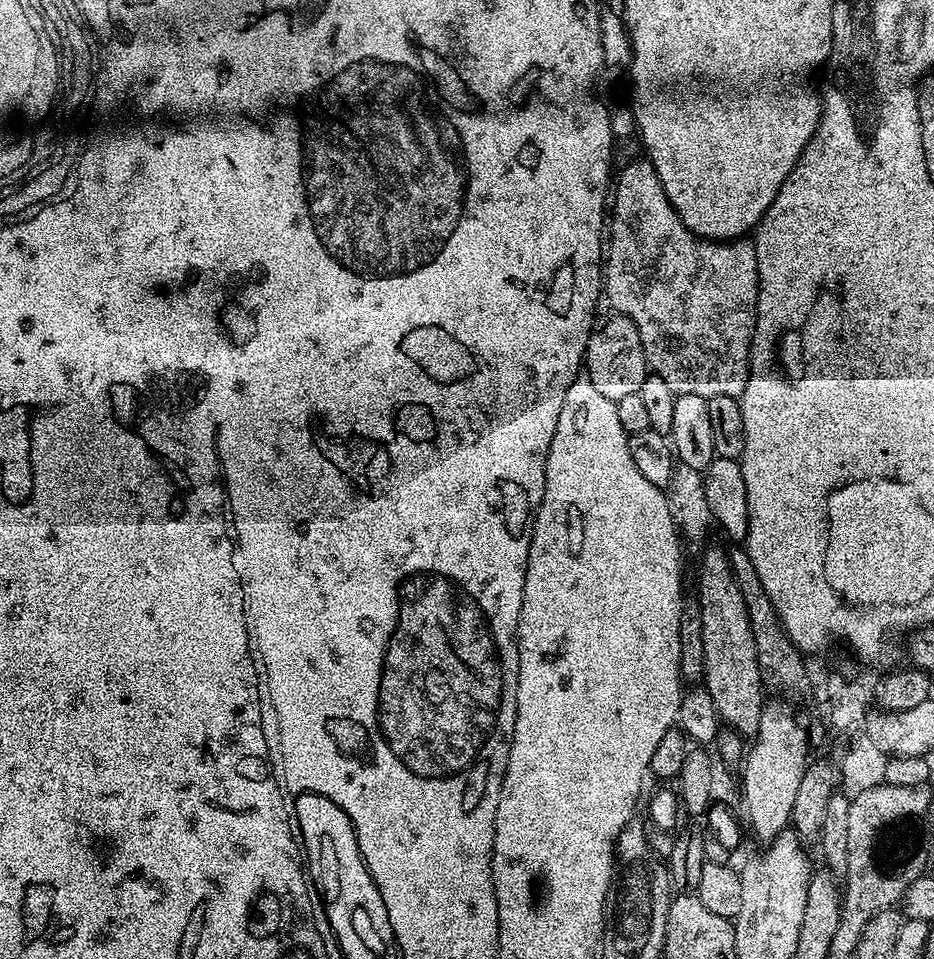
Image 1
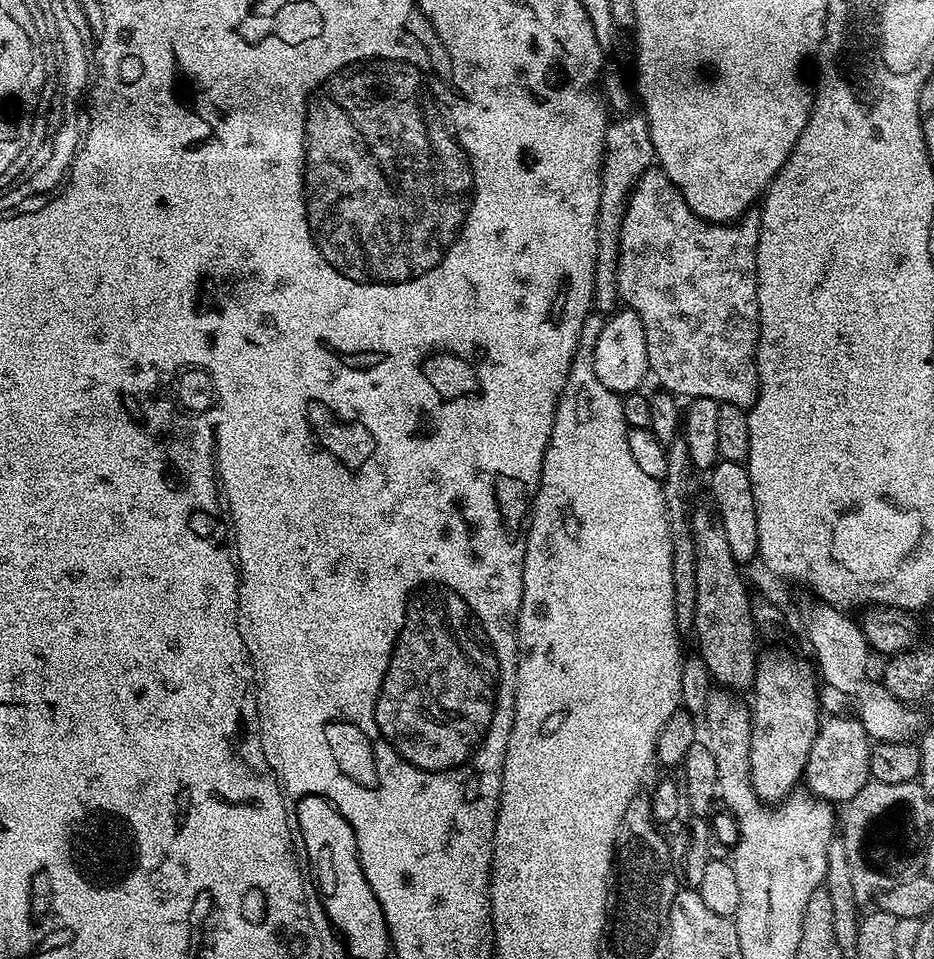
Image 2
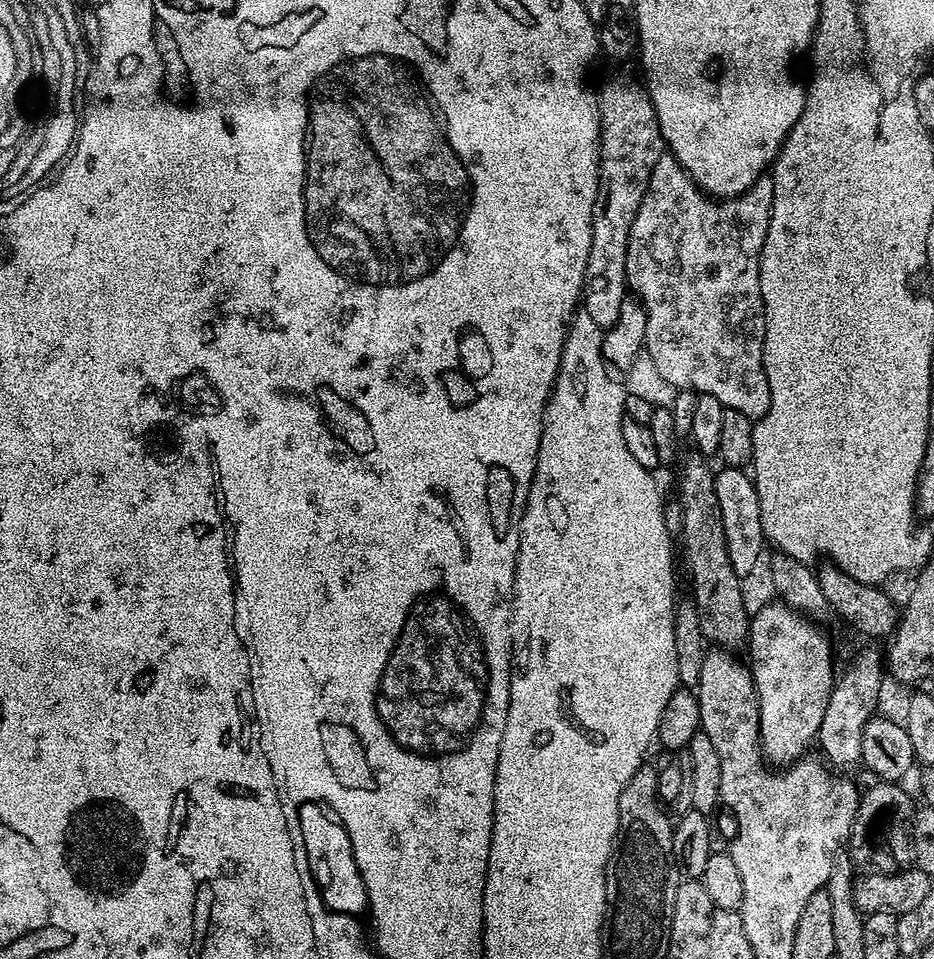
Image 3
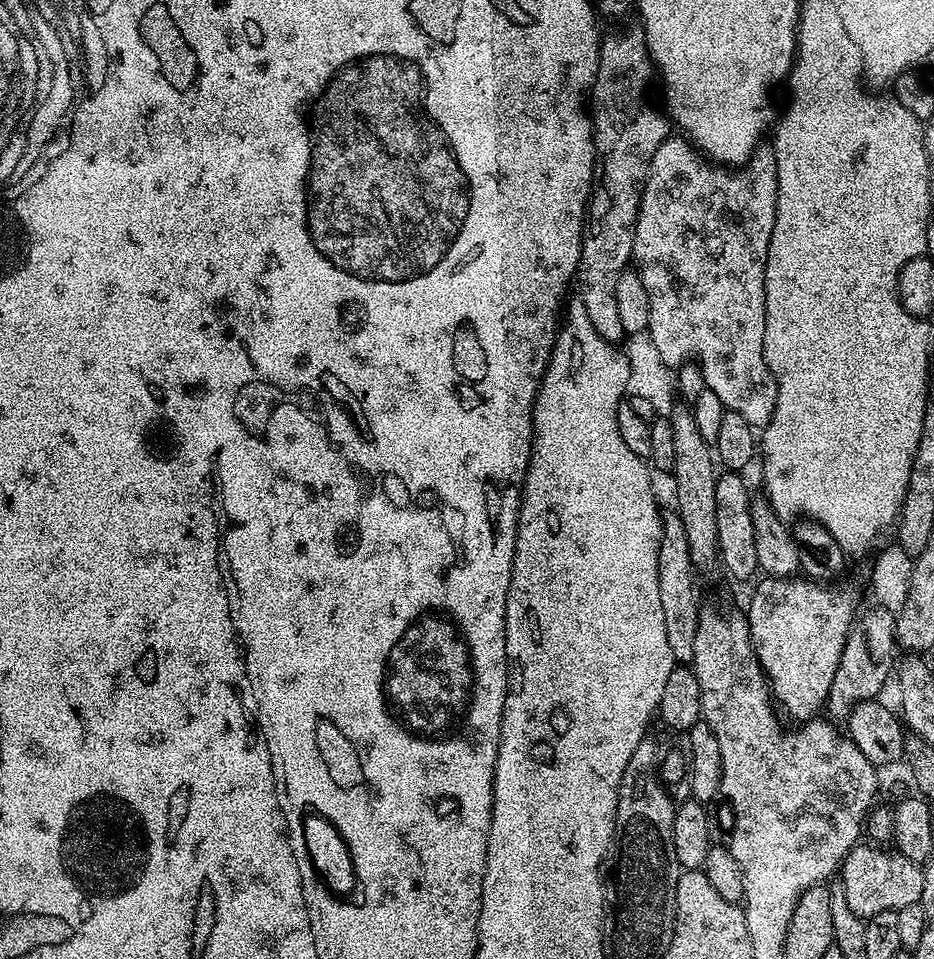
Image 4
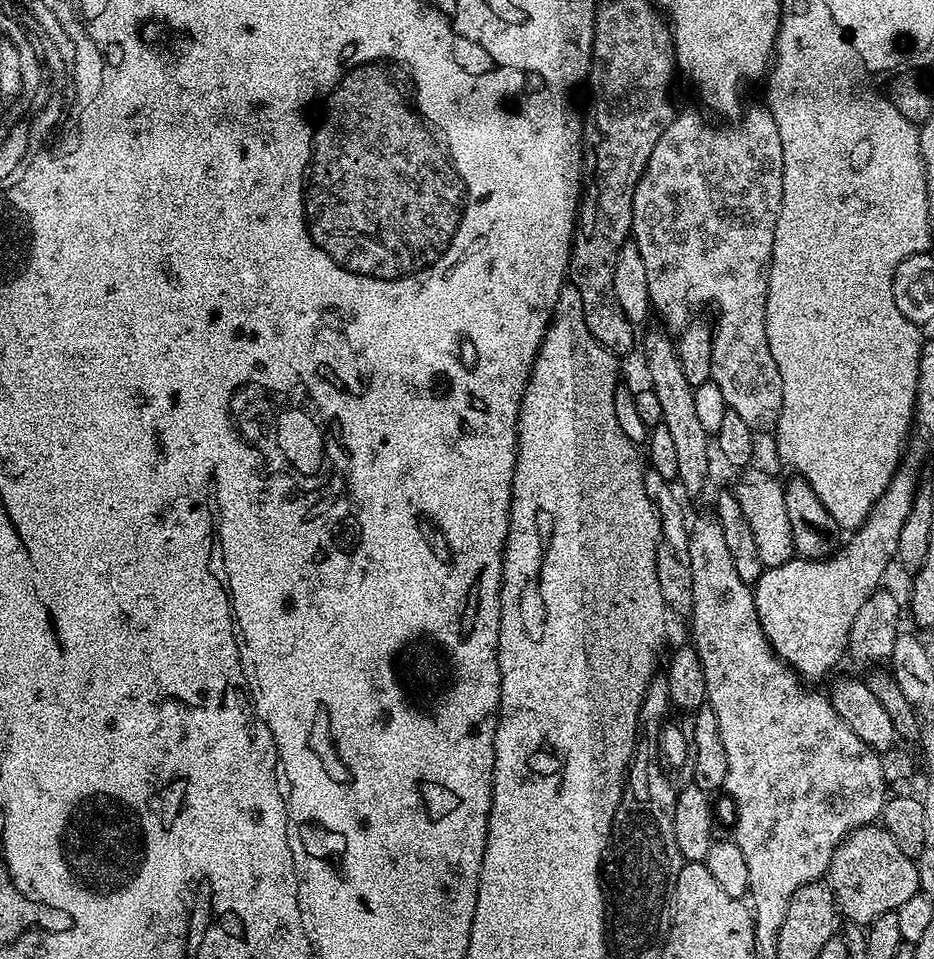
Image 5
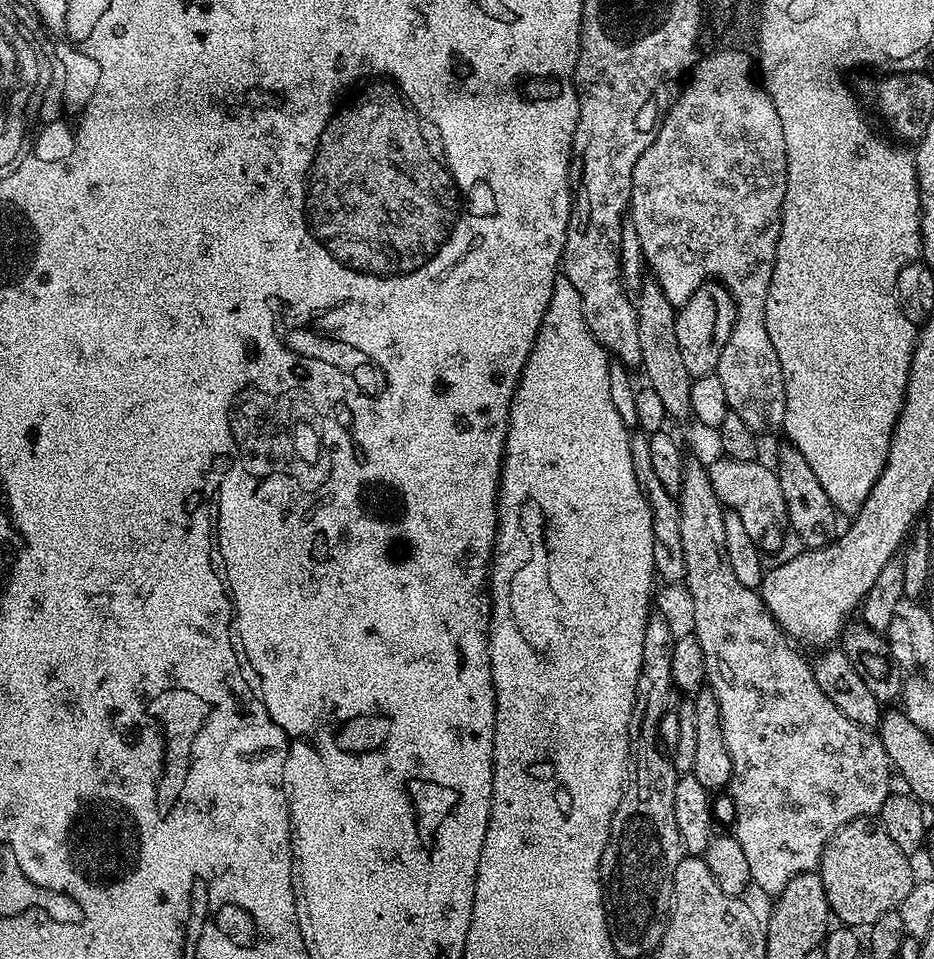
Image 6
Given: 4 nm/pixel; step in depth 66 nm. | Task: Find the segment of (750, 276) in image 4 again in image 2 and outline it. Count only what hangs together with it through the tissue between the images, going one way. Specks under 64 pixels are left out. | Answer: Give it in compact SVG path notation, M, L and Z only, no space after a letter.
M659 167L648 168L638 178L632 188L632 197L628 200L628 209L622 218L620 231L620 249L618 250L618 266L616 267L616 285L618 294L625 309L637 312L645 327L646 354L651 375L656 375L656 380L661 389L672 393L677 398L714 398L721 404L733 404L748 410L755 404L760 393L760 375L756 369L756 347L760 341L760 303L756 289L756 251L760 241L760 214L759 211L749 210L739 220L731 224L709 224L707 220L698 218L686 206L679 190L672 185L670 178L660 171Z

